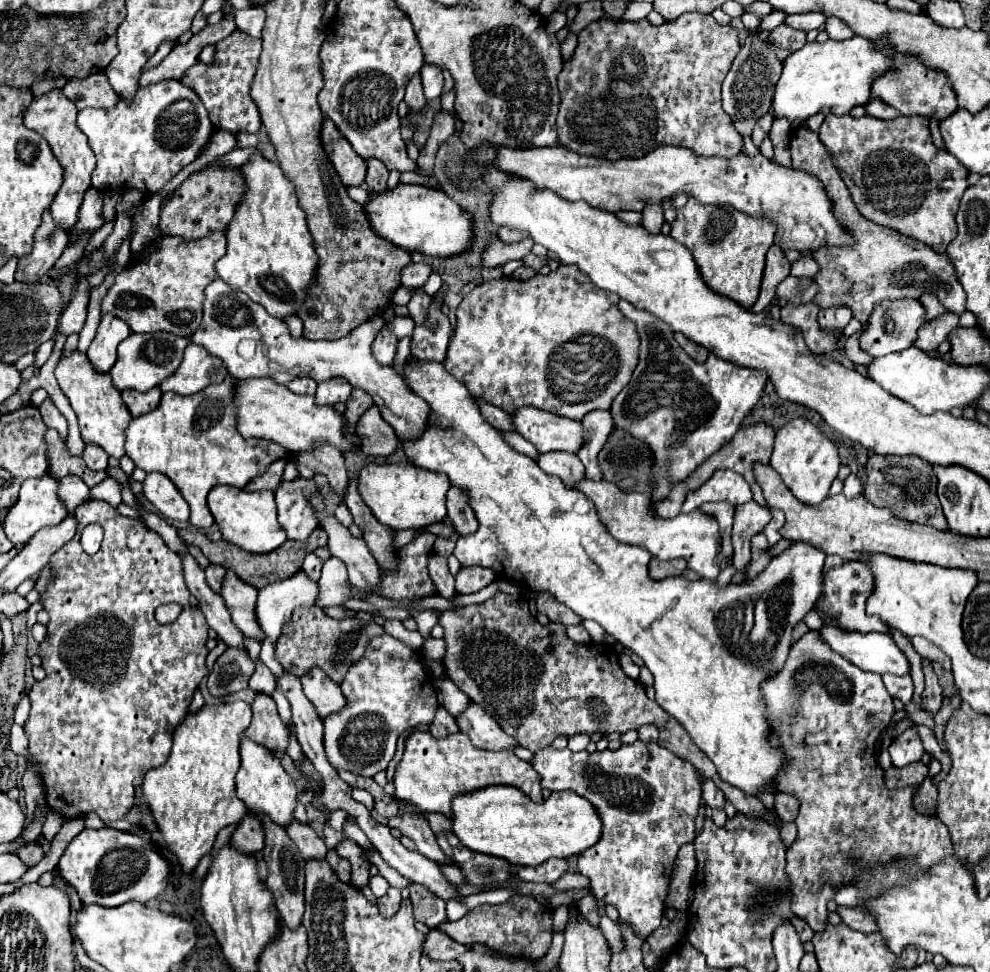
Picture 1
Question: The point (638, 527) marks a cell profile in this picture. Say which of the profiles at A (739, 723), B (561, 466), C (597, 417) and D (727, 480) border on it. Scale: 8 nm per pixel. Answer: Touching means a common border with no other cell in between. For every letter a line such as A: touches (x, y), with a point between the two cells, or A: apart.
A: touches (606, 528)
B: touches (579, 481)
C: touches (592, 478)
D: touches (690, 510)

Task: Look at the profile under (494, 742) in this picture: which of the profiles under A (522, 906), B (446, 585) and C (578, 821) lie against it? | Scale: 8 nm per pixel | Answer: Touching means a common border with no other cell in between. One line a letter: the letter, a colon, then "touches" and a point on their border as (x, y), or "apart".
A: apart
B: apart
C: apart

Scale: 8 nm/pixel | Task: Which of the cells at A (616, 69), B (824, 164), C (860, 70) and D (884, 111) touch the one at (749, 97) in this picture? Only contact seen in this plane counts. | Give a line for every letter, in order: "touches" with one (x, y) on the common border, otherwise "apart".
A: touches (720, 95)
B: apart
C: touches (775, 83)
D: apart

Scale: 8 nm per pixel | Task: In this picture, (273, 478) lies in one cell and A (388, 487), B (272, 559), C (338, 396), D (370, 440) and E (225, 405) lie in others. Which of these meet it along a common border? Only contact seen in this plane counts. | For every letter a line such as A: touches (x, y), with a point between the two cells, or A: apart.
A: apart
B: apart
C: apart
D: apart
E: touches (266, 470)

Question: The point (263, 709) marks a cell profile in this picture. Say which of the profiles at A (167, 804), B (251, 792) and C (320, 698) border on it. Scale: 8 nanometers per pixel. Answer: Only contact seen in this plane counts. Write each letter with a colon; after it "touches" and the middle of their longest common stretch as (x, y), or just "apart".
A: touches (250, 720)
B: touches (259, 744)
C: apart

